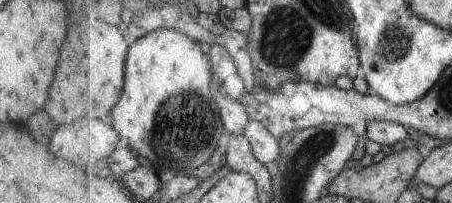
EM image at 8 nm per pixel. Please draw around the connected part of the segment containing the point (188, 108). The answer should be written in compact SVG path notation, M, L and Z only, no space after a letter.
M161 28L149 32L130 47L126 62L125 94L109 119L125 139L130 140L130 147L135 153L143 154L153 160L159 170L175 170L178 173L189 172L209 162L219 150L219 140L226 134L219 106L213 99L214 90L211 80L214 68L209 54L203 52L201 42L189 38L174 28Z

